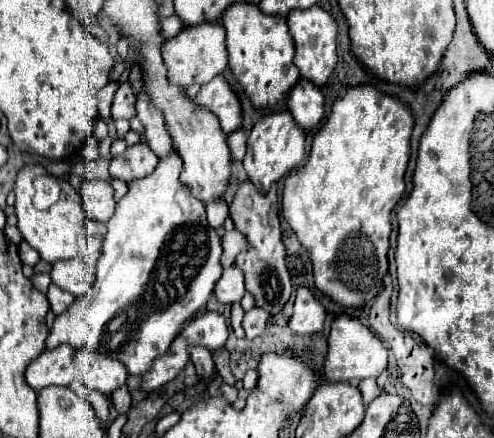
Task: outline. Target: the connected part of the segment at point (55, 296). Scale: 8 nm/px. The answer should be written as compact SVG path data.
M50 285L50 289L48 289L48 301L50 301L50 307L52 307L54 315L62 315L68 309L68 305L72 305L76 301L76 297L70 295L70 293L66 293L66 291L62 291L56 285Z

